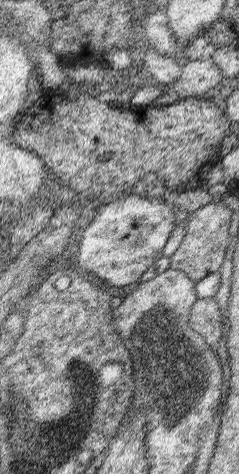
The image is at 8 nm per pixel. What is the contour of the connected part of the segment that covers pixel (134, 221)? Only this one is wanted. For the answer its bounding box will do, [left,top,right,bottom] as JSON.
[80,194,174,287]

